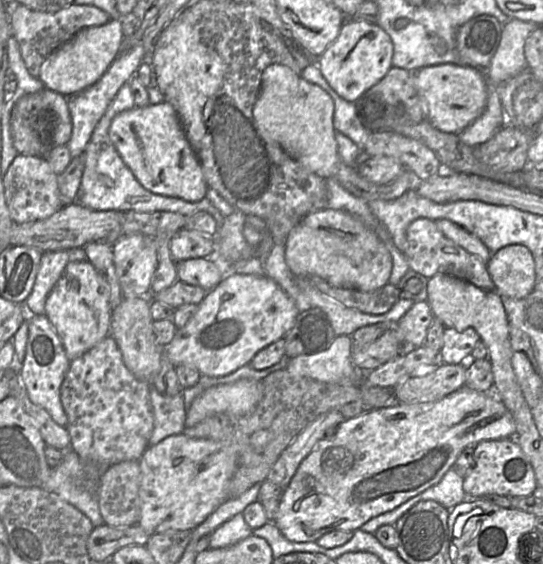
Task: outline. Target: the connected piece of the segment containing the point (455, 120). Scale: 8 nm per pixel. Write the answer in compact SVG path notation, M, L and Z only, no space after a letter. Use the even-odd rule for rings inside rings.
M444 63L423 67L414 72L414 77L415 86L424 103L425 119L442 132L459 134L485 110L487 86L481 69Z

